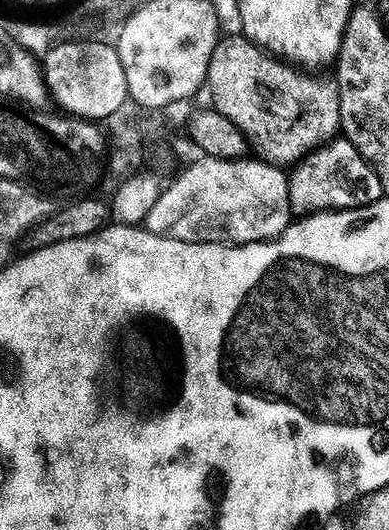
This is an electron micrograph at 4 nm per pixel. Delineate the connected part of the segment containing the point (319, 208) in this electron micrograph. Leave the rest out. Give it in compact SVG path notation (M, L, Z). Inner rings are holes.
M337 140L332 144L322 146L319 150L314 150L292 171L289 191L294 215L312 216L354 209L356 202L353 201L357 198L357 181L365 173L370 173L371 167L352 141L341 141Z

